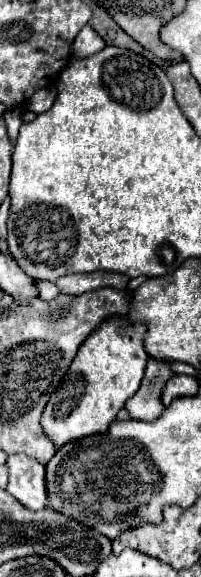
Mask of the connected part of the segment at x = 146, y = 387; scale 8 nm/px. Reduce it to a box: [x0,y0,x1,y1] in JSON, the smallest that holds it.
[124,358,174,420]

